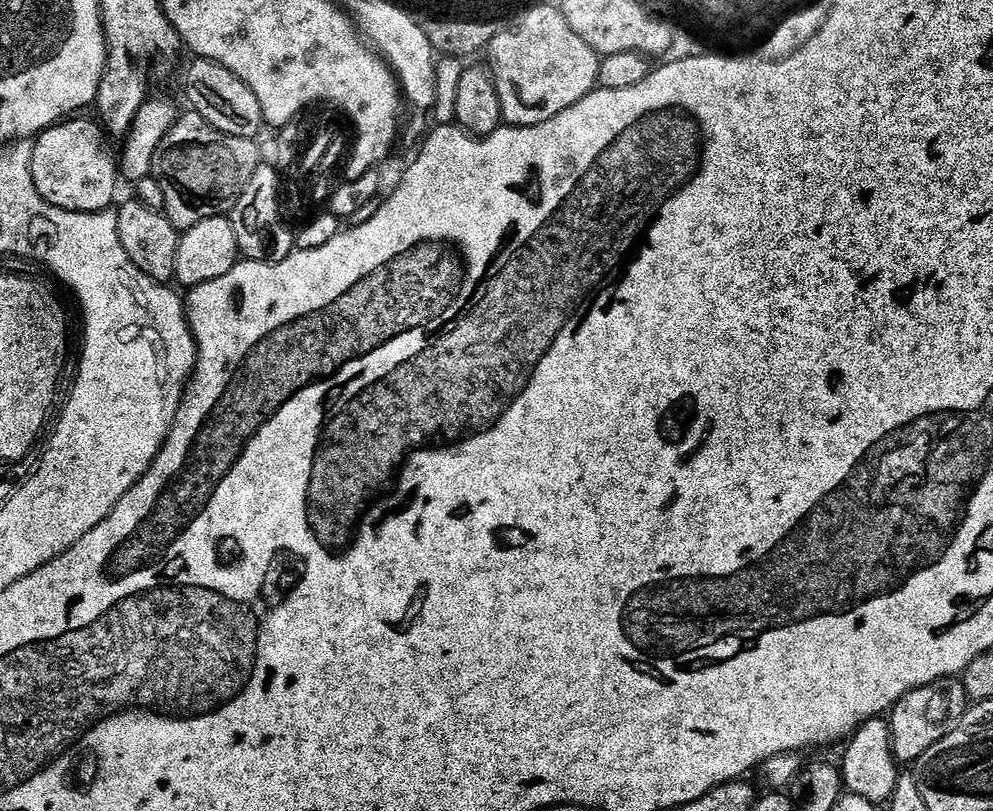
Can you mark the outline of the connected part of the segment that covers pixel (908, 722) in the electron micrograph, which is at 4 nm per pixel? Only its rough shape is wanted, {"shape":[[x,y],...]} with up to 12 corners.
{"shape":[[960,678],[907,692],[890,710],[892,753],[915,765],[961,727]]}

